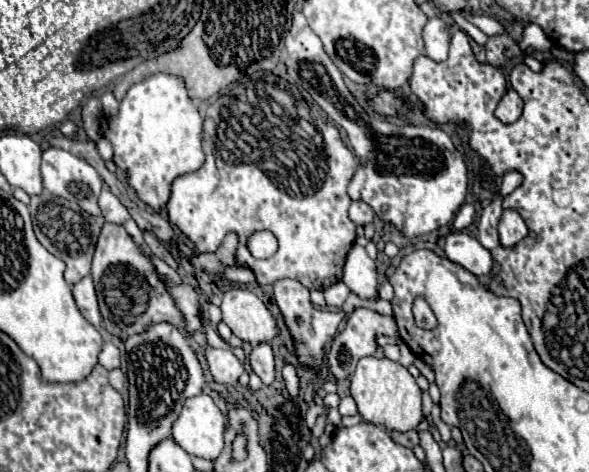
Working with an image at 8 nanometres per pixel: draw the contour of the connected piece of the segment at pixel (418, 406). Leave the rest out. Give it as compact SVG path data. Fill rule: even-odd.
M362 357L350 379L350 393L358 405L358 413L364 421L382 425L388 431L412 431L420 425L420 421L424 417L420 389L416 385L414 377L400 363L390 361L386 357L384 359Z

